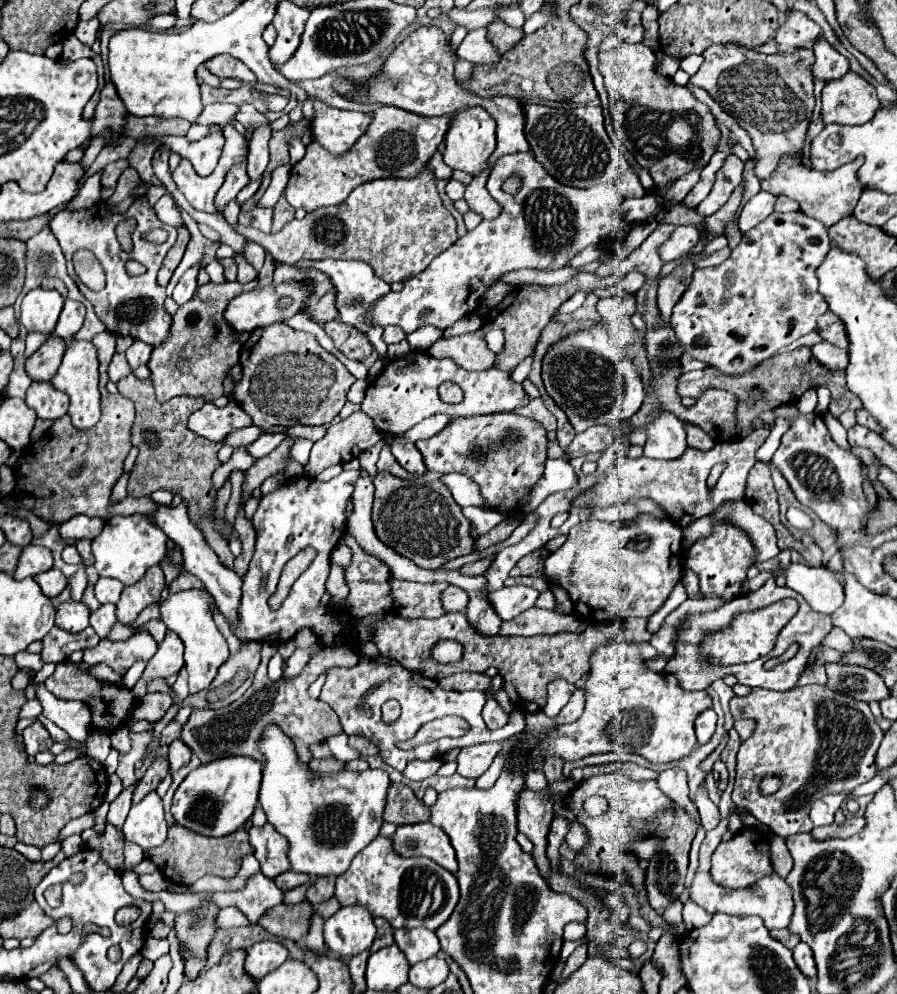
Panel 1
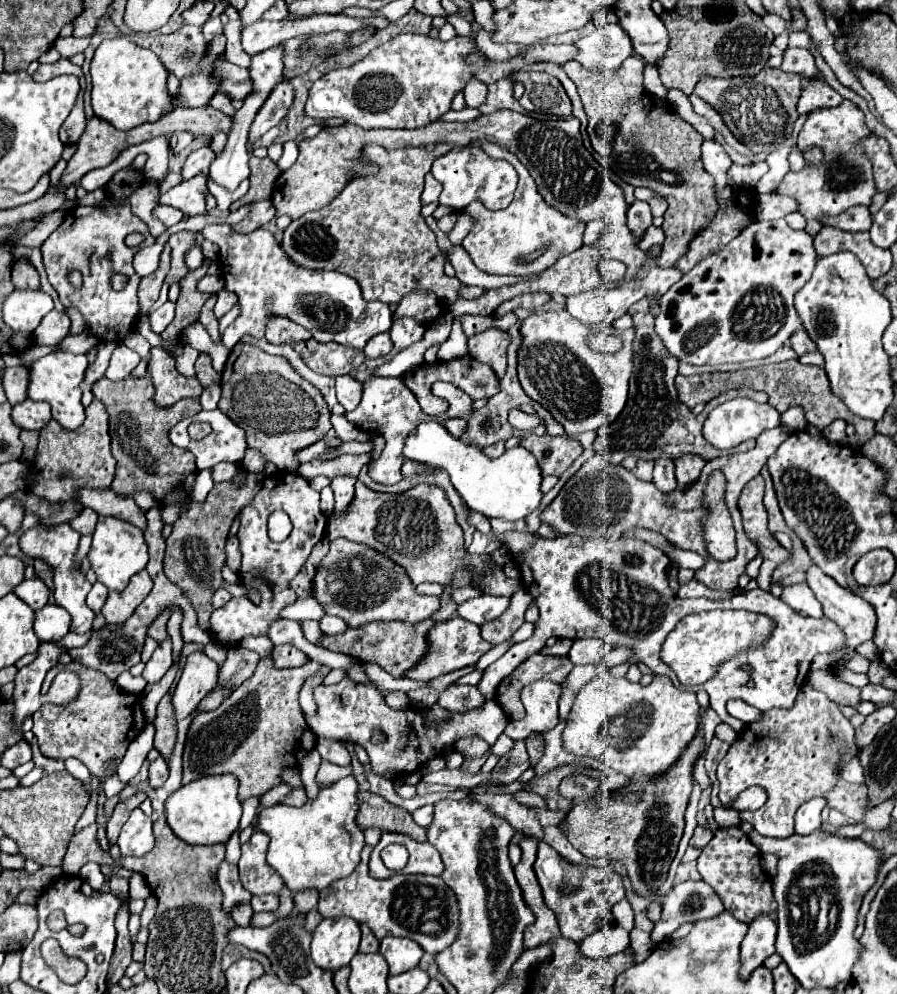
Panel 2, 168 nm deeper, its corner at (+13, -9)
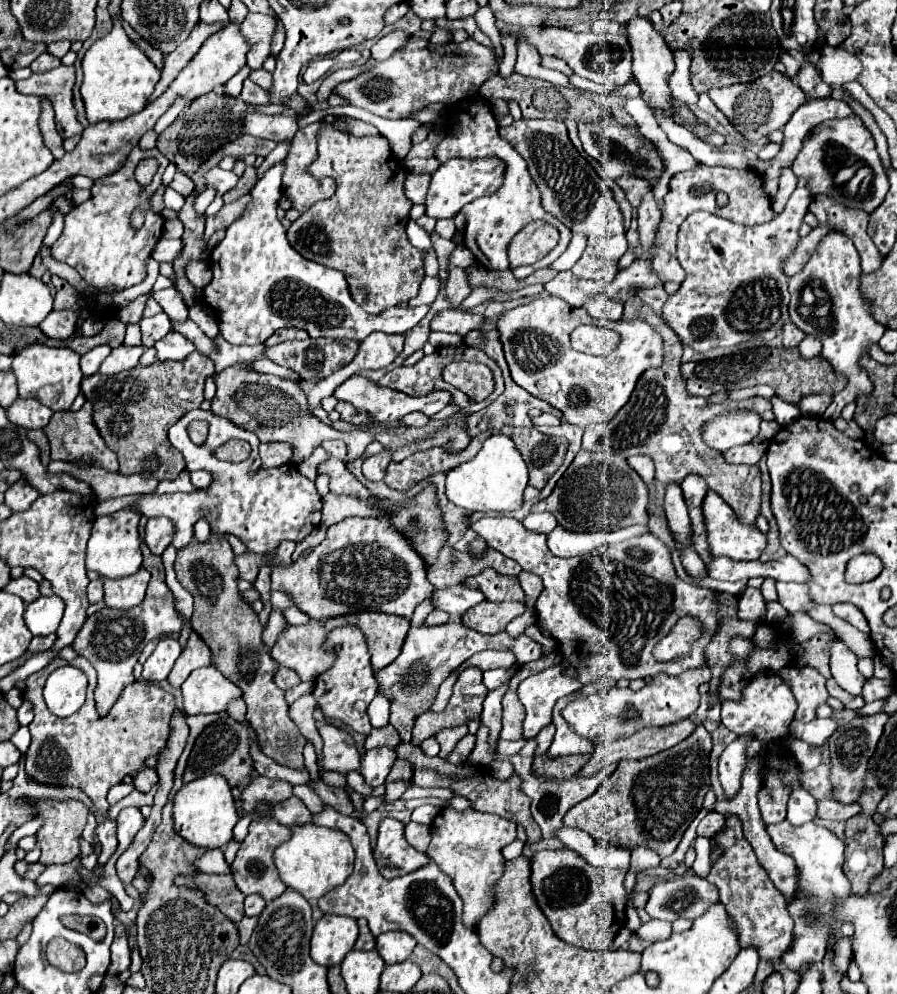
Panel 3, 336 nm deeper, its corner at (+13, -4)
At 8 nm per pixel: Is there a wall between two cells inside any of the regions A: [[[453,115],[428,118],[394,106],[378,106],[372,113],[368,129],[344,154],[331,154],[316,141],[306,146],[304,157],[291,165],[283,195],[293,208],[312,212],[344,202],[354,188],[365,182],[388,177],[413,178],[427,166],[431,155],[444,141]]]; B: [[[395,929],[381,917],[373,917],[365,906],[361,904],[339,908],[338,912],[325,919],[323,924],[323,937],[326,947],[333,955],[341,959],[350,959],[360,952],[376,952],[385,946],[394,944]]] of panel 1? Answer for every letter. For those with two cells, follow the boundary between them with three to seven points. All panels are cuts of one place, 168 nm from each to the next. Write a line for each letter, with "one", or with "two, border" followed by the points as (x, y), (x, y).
A: one
B: two, border (373, 917), (376, 932), (369, 951)

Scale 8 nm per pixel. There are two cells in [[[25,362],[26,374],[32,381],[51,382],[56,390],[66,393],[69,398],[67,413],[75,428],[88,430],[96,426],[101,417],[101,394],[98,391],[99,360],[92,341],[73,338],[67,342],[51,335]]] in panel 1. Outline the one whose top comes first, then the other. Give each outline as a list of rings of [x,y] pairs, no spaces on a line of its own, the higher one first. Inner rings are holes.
[[[51,335],[47,342],[26,359],[26,374],[35,382],[51,382],[58,371],[68,342]]]
[[[69,339],[61,364],[53,376],[51,384],[56,390],[66,393],[69,398],[68,414],[75,428],[88,430],[96,426],[101,417],[101,394],[98,391],[98,369],[96,347],[92,341]]]

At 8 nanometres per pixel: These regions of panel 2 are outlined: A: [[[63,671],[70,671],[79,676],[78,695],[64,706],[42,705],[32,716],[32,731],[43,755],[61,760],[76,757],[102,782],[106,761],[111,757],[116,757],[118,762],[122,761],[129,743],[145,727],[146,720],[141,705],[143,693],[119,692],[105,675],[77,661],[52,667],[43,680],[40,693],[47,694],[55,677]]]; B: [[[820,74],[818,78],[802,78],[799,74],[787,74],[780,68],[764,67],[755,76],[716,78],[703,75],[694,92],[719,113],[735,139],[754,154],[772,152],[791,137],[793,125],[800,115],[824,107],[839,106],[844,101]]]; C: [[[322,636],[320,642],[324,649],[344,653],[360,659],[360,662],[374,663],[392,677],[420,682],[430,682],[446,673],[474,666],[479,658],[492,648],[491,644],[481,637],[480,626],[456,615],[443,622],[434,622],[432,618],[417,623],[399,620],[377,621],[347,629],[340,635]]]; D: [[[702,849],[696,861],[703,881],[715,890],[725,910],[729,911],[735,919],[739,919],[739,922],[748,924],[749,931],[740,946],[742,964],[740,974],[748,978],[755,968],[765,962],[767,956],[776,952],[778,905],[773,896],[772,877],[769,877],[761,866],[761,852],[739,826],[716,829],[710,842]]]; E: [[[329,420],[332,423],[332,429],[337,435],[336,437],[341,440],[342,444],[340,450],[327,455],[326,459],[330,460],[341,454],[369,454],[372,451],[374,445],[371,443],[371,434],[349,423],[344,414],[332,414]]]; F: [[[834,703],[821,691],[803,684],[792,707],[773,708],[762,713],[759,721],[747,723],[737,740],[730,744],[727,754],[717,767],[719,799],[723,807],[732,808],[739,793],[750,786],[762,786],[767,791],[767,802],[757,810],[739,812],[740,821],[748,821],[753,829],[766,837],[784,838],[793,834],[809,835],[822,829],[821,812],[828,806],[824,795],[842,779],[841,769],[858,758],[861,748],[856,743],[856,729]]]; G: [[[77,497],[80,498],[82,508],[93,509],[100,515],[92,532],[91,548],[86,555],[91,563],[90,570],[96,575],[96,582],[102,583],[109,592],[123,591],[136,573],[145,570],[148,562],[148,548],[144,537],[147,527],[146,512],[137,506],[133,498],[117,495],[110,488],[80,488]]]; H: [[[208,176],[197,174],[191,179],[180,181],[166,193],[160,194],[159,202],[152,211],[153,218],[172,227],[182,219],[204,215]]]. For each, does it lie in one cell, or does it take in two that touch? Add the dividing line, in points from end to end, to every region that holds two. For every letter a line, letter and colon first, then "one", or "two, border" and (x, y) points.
A: one
B: two, border (804, 78), (801, 81), (801, 90), (796, 102), (796, 110), (800, 114)
C: two, border (436, 622), (427, 631), (428, 646), (426, 653), (405, 674), (406, 677)
D: two, border (775, 918), (769, 913), (762, 913), (748, 924)
E: two, border (370, 440), (362, 442), (354, 440), (342, 443)
F: two, border (823, 798), (810, 798), (796, 810), (793, 817), (795, 833)
G: two, border (100, 516), (110, 515), (124, 519), (143, 530)
H: two, border (160, 201), (162, 204), (169, 204), (177, 208), (185, 217)

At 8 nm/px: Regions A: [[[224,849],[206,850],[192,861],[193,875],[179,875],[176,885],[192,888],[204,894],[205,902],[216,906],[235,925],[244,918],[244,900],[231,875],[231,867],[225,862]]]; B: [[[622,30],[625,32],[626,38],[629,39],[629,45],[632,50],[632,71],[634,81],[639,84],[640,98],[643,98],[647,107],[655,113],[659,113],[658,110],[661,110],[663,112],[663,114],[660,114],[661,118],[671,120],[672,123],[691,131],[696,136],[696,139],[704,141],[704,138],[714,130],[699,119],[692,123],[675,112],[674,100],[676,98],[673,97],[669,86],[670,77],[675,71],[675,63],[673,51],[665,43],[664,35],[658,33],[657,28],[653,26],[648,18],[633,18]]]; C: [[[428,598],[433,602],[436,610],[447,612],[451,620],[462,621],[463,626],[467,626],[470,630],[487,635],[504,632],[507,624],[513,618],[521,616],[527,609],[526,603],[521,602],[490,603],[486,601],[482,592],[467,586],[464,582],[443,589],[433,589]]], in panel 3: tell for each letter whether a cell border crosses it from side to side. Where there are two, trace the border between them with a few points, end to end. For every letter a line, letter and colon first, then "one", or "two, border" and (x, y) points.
A: two, border (195, 872), (199, 870), (207, 873), (230, 874)
B: one
C: two, border (485, 601), (483, 600), (472, 605), (457, 619)

